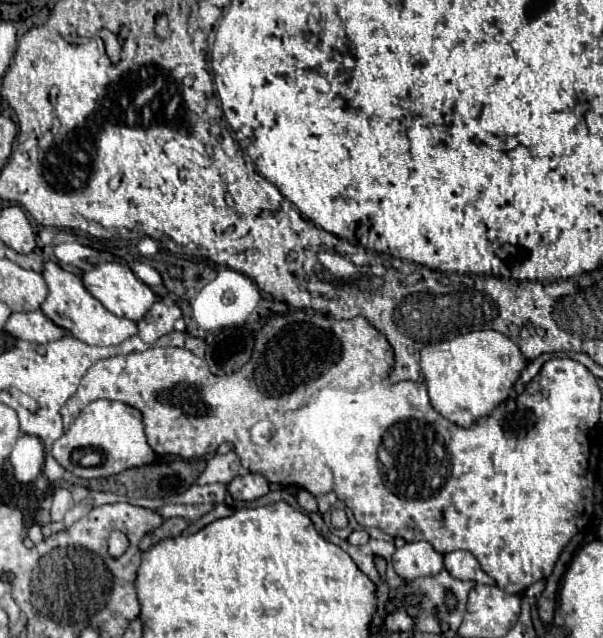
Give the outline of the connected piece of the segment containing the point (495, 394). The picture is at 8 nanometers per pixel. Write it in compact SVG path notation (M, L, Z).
M472 331L468 335L458 335L450 341L428 345L420 351L420 373L424 377L432 407L450 423L466 429L474 425L480 417L490 415L500 403L513 395L514 385L524 367L526 361L516 343L498 331Z

